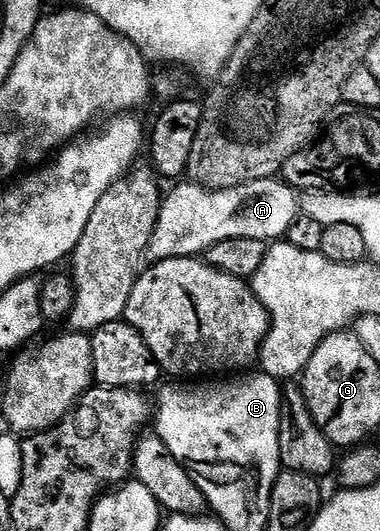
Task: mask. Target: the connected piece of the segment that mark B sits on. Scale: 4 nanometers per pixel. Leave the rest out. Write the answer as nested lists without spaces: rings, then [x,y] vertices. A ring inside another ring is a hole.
[[[257,371],[254,372],[254,377],[249,377],[246,381],[241,381],[238,385],[221,385],[218,389],[208,389],[207,386],[201,385],[205,383],[173,383],[177,385],[169,385],[165,390],[161,393],[161,405],[159,401],[159,408],[155,413],[155,425],[157,421],[157,429],[155,429],[156,436],[161,438],[161,441],[166,445],[167,451],[170,452],[171,455],[175,457],[177,461],[184,463],[198,478],[200,478],[200,486],[203,493],[206,493],[208,489],[272,489],[275,487],[276,479],[279,473],[281,473],[283,466],[281,463],[281,456],[279,455],[279,435],[281,434],[281,407],[283,404],[283,389],[279,384],[278,378],[276,377],[268,377],[266,373]]]

